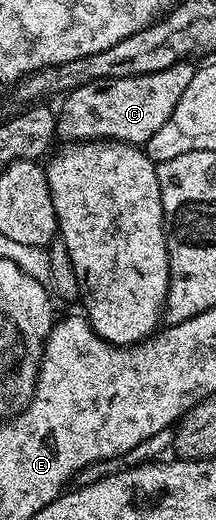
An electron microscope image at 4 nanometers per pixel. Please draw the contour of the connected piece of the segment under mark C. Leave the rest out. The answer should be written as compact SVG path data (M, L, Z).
M191 63L175 64L166 70L158 70L158 74L142 74L118 78L117 80L95 80L86 86L78 86L73 92L63 97L64 105L58 108L56 136L64 142L77 140L120 140L123 144L147 145L148 139L162 126L166 126L166 118L174 114L174 106L182 99L186 86L190 86L190 78L194 78L196 68Z

